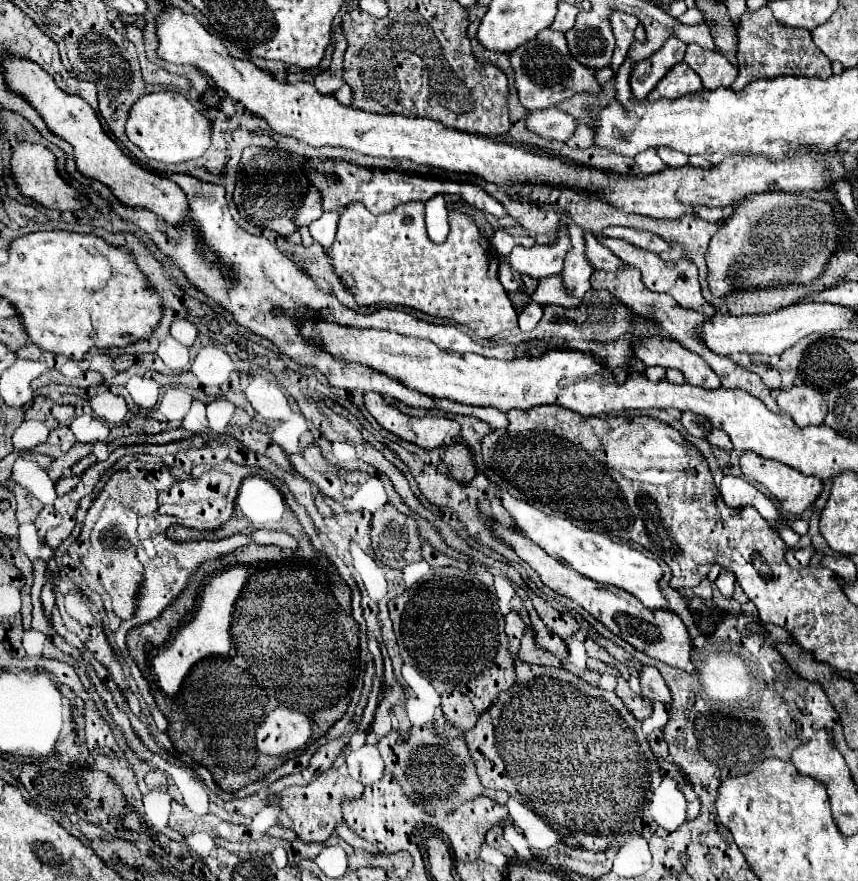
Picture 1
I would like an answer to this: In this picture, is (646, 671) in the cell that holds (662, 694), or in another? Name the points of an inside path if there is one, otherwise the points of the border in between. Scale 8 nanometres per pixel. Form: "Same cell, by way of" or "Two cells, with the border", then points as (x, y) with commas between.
Same cell, by way of (655, 681)

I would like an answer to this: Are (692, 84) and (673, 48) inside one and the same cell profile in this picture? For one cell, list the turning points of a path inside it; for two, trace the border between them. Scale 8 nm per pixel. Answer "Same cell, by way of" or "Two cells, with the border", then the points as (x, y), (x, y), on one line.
Two cells, with the border (647, 99), (650, 92), (658, 85), (660, 80), (666, 76), (668, 71), (670, 71), (672, 67), (675, 67), (676, 63), (683, 62)

